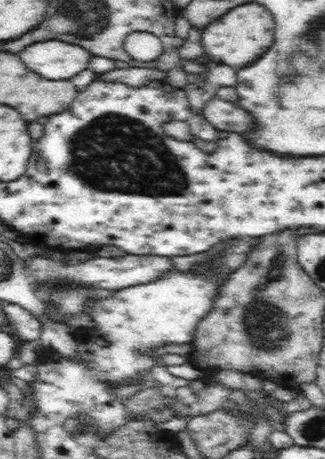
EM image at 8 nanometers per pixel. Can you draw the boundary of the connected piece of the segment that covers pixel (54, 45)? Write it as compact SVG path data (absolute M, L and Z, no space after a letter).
M41 42L31 44L23 52L19 52L23 64L51 80L67 80L87 68L89 54L79 50L77 46L63 42Z

